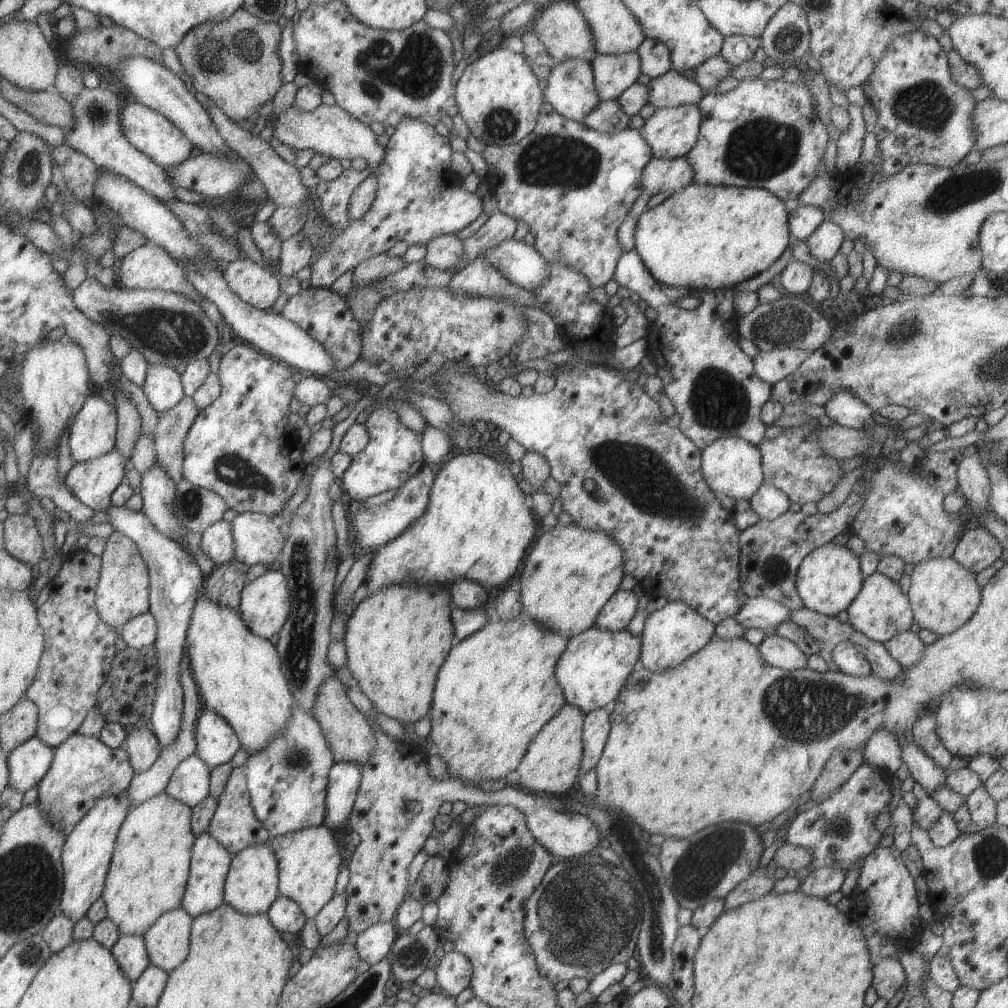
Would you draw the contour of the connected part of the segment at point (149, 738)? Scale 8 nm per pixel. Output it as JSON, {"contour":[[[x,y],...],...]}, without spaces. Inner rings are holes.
{"contour":[[[150,726],[136,728],[125,736],[126,750],[135,774],[150,770],[150,766],[158,760],[161,746],[158,738],[152,734]]]}

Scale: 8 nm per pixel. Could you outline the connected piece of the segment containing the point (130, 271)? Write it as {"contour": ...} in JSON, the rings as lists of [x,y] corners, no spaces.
{"contour":[[[146,244],[126,254],[117,271],[116,278],[117,284],[126,289],[162,290],[162,292],[180,294],[198,304],[204,301],[198,290],[188,282],[182,268],[163,248],[156,244]]]}

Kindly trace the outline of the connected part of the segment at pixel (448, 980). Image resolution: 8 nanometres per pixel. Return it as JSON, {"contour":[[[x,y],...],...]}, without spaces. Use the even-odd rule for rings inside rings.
{"contour":[[[451,951],[444,955],[438,967],[434,967],[440,988],[452,998],[471,986],[472,965],[460,952]]]}

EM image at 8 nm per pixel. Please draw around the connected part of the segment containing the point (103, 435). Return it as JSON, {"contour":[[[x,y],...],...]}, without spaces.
{"contour":[[[88,395],[69,431],[68,445],[73,464],[108,454],[116,446],[117,410],[102,395]]]}

